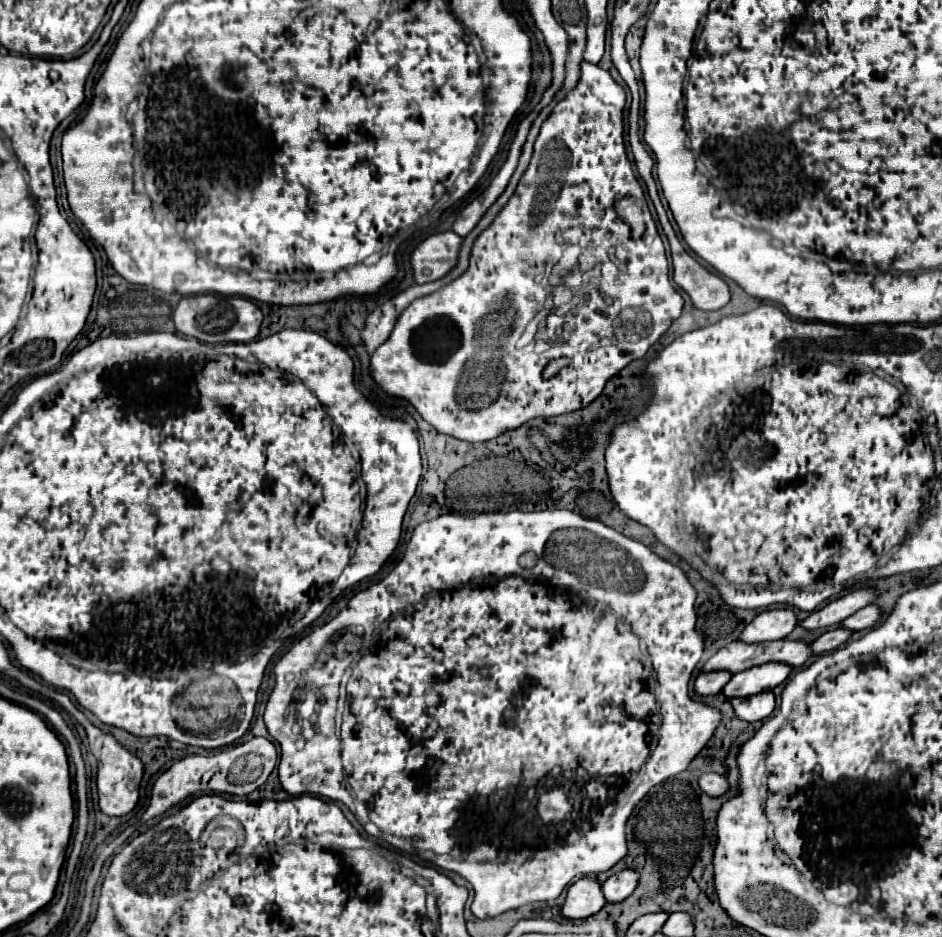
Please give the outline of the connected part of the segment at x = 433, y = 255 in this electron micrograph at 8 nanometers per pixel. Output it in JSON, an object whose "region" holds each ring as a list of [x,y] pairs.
{"region":[[[440,232],[422,240],[410,254],[414,282],[426,284],[450,272],[456,266],[460,244],[462,238],[454,232]]]}

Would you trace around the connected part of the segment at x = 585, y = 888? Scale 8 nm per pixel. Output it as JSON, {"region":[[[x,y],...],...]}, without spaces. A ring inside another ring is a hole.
{"region":[[[584,878],[568,888],[566,900],[560,904],[560,916],[566,920],[584,920],[594,916],[604,904],[606,902],[600,894],[600,884]]]}

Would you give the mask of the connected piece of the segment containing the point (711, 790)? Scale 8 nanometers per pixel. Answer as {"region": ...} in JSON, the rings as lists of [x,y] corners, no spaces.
{"region":[[[714,772],[702,774],[700,780],[698,780],[698,784],[700,784],[702,792],[706,792],[708,796],[722,796],[722,794],[728,792],[728,782],[726,782],[726,778],[720,776],[720,774],[714,774]]]}

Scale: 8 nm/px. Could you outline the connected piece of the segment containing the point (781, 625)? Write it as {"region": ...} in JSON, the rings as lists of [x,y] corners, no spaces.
{"region":[[[766,610],[758,614],[740,634],[740,642],[770,642],[786,638],[796,626],[796,616],[792,610]]]}

